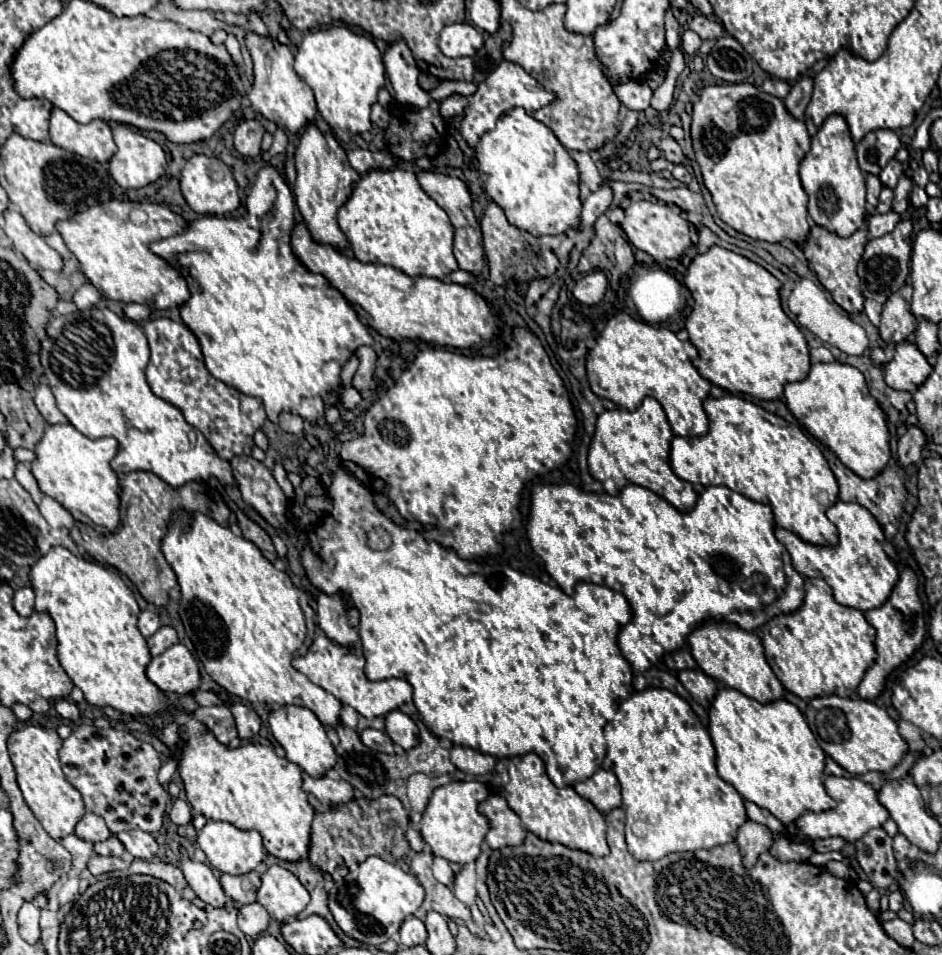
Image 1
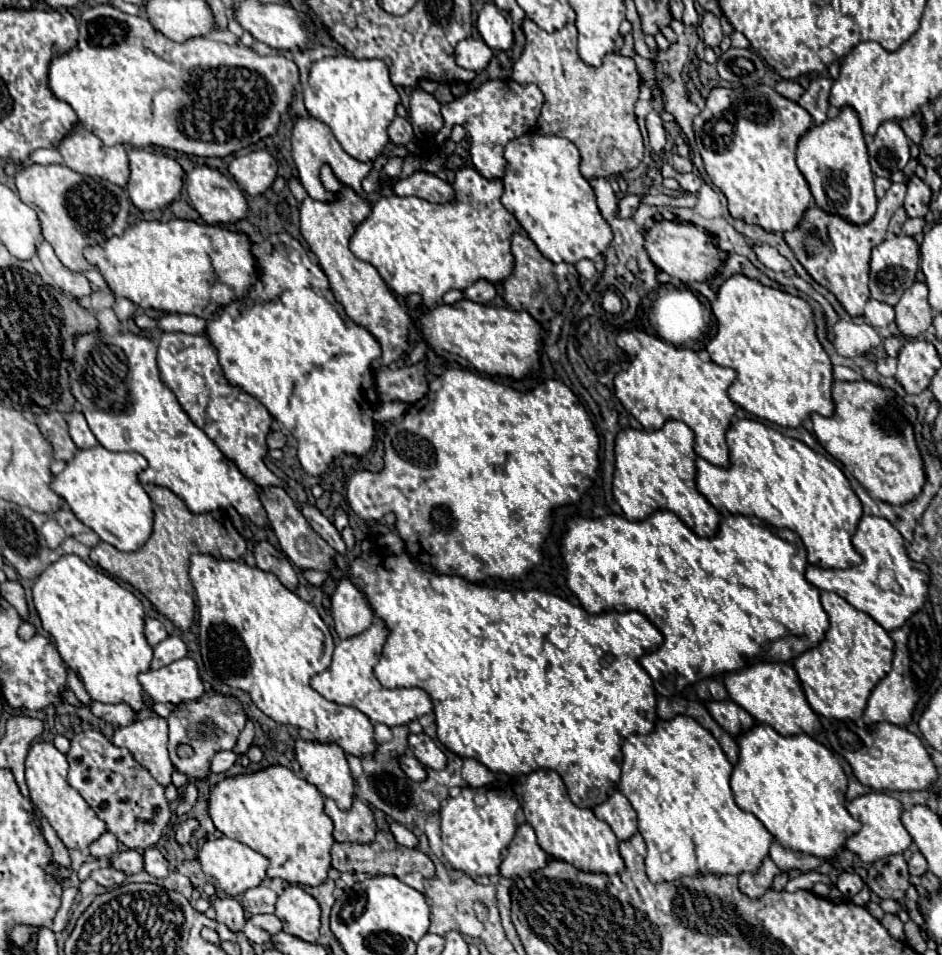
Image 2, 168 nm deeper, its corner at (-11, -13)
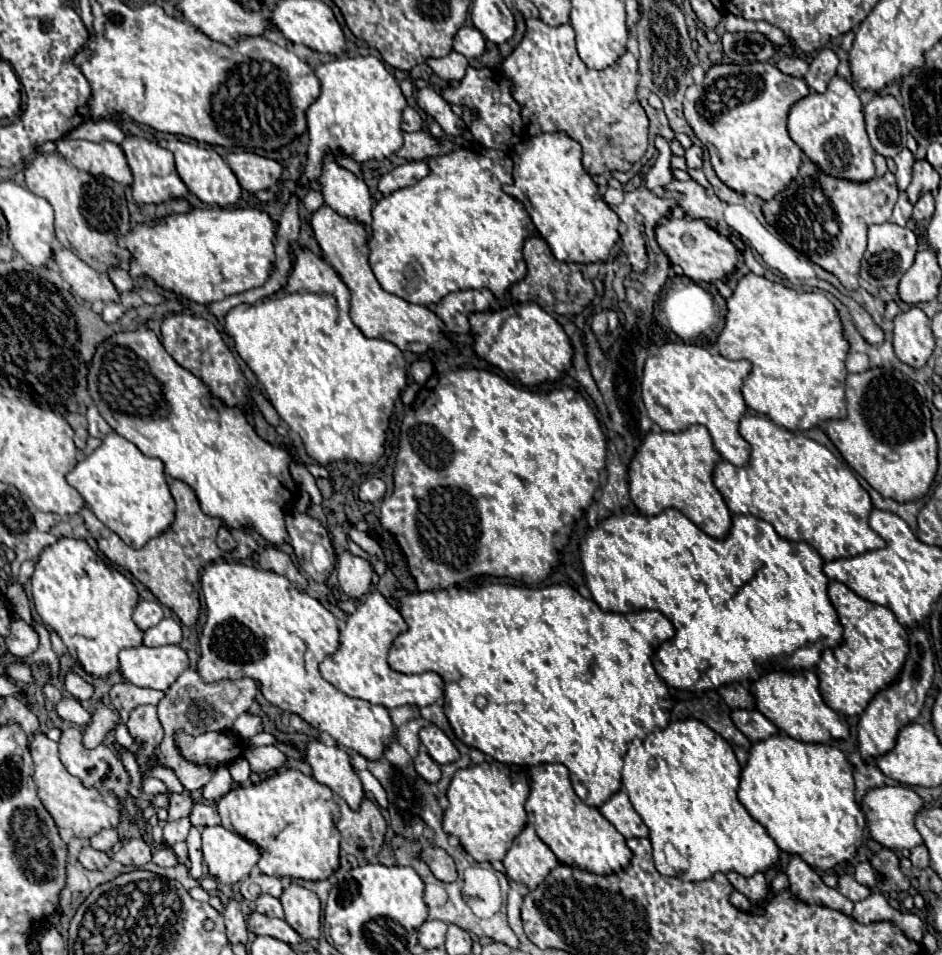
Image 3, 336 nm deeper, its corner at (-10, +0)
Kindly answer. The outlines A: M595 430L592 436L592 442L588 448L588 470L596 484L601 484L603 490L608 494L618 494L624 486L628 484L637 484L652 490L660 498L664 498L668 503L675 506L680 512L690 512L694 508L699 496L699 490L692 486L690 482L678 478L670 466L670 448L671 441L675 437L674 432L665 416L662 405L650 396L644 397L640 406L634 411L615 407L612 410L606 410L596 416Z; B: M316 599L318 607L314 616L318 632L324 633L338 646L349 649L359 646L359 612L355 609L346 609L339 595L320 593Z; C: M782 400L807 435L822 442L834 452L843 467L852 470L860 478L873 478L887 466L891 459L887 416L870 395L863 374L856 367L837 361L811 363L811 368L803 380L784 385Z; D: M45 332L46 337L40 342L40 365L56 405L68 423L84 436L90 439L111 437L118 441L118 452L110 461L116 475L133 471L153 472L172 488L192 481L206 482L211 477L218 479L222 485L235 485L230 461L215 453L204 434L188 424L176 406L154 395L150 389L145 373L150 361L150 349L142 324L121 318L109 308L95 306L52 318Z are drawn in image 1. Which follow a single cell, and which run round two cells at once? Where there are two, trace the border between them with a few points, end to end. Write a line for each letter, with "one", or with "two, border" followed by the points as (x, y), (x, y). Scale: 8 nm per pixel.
A: one
B: one
C: one
D: one

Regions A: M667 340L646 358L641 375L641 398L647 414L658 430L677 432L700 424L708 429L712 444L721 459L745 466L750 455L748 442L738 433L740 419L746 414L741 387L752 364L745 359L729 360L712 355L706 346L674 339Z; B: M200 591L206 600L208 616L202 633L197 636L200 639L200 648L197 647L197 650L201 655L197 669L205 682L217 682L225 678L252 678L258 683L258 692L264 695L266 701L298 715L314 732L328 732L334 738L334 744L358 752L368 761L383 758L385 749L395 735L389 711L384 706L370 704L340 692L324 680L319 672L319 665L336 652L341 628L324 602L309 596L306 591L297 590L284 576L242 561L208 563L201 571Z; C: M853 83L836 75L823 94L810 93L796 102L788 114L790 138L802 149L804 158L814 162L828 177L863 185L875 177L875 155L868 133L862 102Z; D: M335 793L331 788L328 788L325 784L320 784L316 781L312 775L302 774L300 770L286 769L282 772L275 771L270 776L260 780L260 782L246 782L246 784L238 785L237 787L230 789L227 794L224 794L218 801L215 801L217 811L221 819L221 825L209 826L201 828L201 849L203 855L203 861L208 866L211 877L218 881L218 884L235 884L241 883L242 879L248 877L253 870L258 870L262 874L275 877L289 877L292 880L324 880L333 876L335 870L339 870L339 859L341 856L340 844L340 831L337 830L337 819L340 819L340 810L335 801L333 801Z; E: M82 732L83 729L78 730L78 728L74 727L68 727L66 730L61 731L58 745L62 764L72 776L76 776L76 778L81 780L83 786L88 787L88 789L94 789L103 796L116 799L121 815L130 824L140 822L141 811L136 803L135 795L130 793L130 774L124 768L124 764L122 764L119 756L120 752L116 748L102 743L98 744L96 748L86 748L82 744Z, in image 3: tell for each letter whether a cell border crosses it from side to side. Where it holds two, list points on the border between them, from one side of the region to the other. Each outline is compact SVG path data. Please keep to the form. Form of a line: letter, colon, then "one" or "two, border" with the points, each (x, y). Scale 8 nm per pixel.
A: one
B: one
C: one
D: two, border (221, 825), (249, 839), (257, 847), (259, 858), (256, 863), (256, 869)
E: one

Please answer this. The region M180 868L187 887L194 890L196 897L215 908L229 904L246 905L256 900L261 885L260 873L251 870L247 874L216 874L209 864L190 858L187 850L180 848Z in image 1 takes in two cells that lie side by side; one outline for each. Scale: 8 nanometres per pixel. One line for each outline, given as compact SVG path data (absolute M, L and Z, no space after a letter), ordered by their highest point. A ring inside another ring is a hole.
M180 848L180 868L185 876L187 887L194 890L196 897L215 908L229 904L219 882L218 874L209 864L190 858L187 850Z
M255 869L247 874L218 874L218 877L228 901L239 906L255 902L261 885L260 875Z

